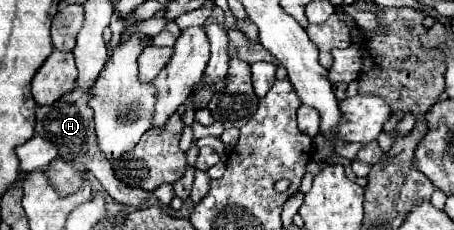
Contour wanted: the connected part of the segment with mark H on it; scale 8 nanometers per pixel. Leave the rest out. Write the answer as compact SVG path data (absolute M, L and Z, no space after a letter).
M75 88L73 92L65 94L59 102L55 102L49 110L47 106L39 106L37 108L37 134L49 142L53 142L59 150L59 156L65 156L65 158L71 158L79 164L83 164L97 180L99 184L103 186L103 190L119 204L125 204L125 206L133 206L133 208L139 208L143 206L147 200L149 200L149 192L143 192L143 190L137 190L137 188L127 188L123 186L115 174L113 174L113 168L109 164L109 160L101 154L99 146L97 146L97 138L95 138L95 124L93 124L93 110L87 106L87 100L91 96L87 92L81 92L79 88Z

